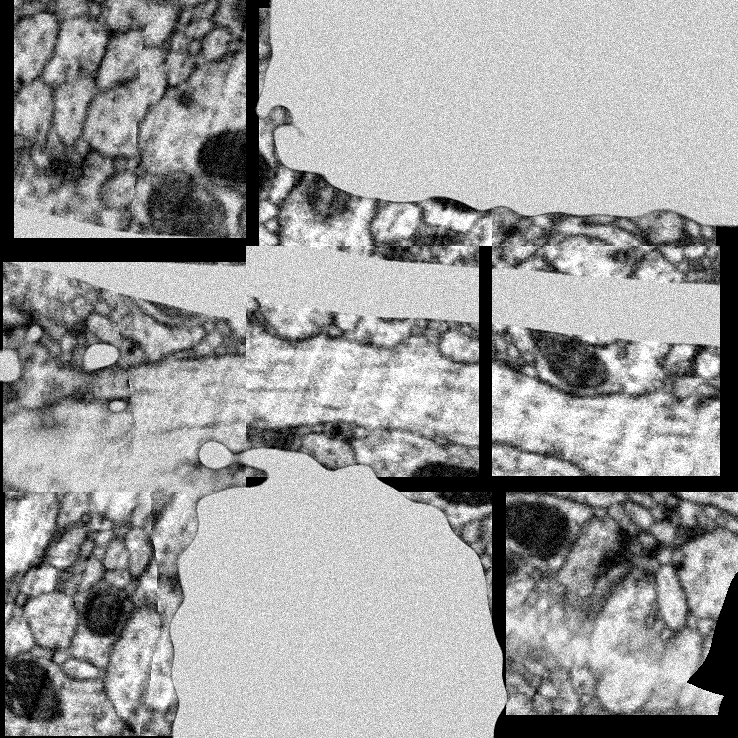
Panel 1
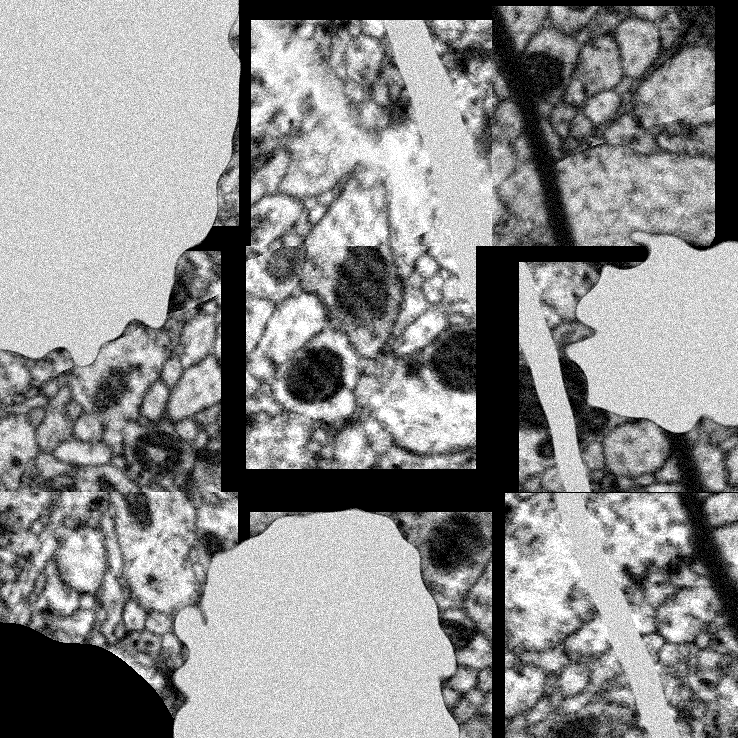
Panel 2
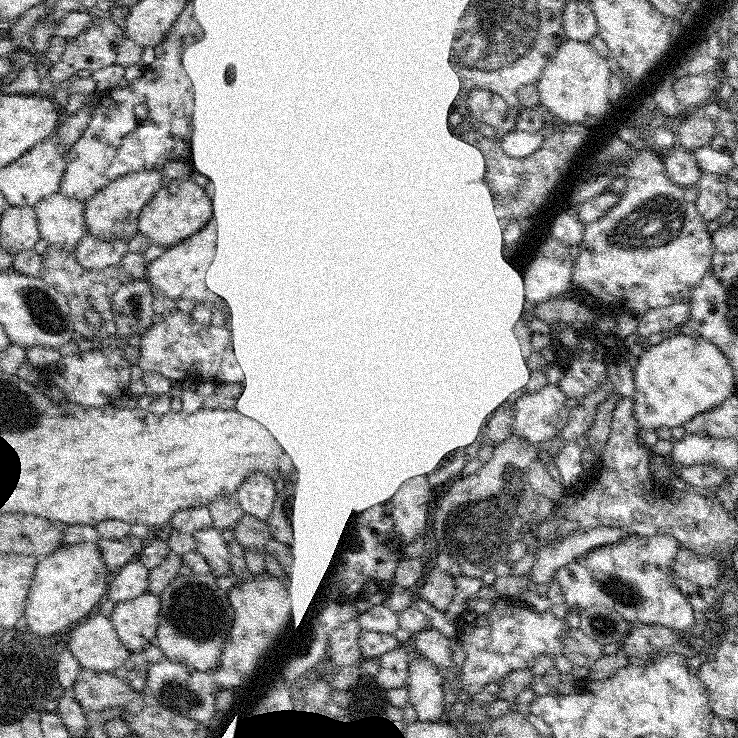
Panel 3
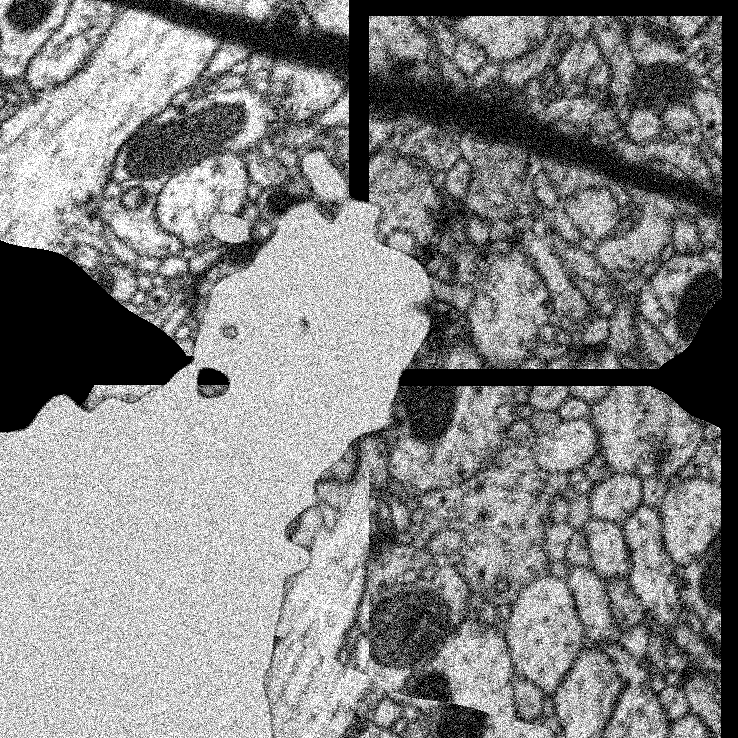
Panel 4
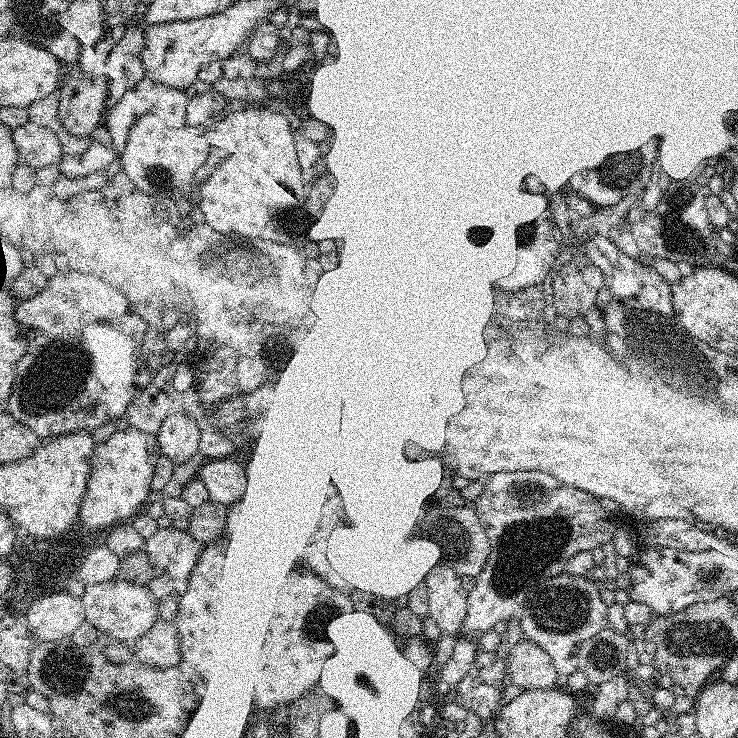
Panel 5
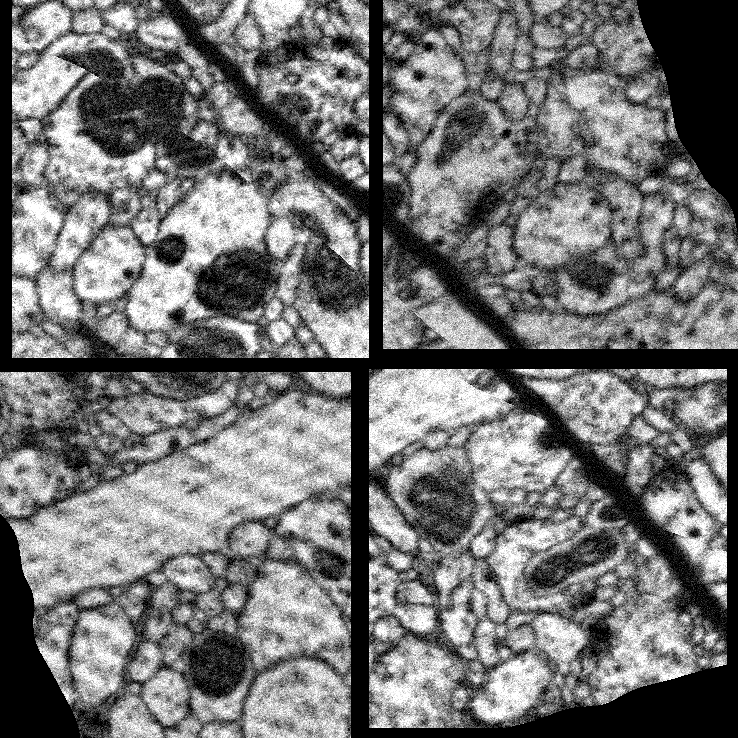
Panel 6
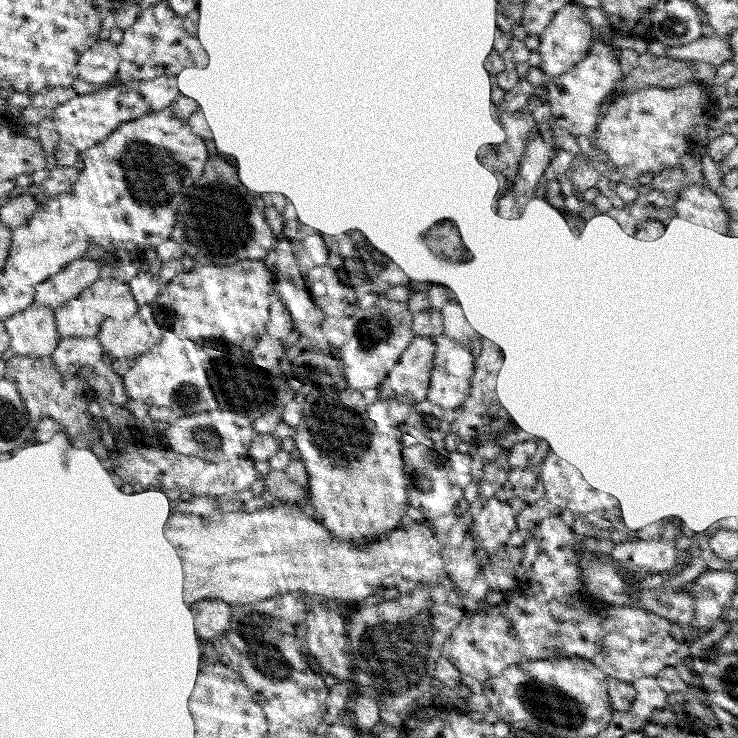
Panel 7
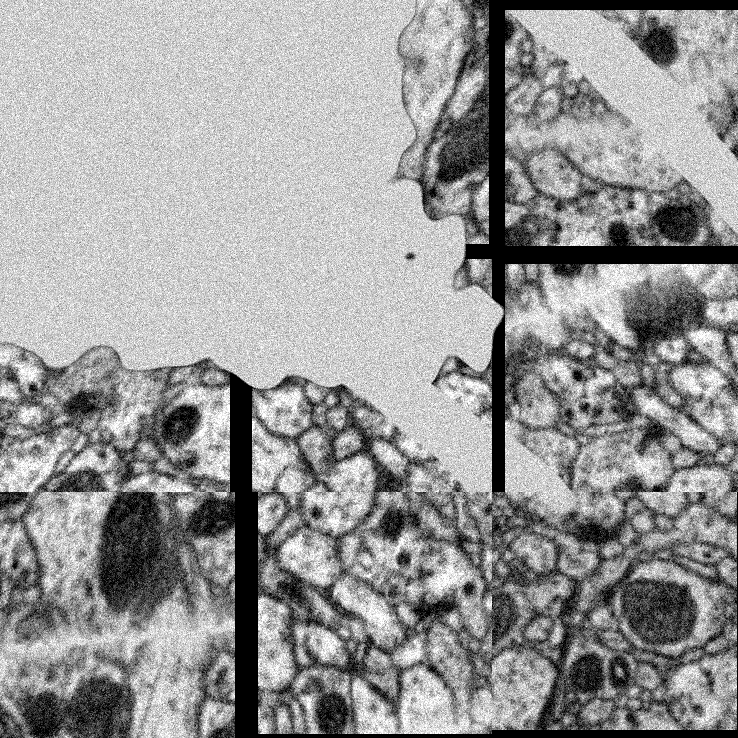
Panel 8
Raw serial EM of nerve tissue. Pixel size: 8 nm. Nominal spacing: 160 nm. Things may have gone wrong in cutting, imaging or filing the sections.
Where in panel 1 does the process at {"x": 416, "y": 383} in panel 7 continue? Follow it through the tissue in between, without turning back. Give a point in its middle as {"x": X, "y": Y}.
{"x": 399, "y": 220}

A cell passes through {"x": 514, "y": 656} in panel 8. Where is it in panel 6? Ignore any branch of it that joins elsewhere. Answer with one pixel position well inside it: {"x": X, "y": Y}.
{"x": 565, "y": 223}

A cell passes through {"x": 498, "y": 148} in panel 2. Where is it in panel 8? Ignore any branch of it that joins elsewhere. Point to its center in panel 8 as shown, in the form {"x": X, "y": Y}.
{"x": 352, "y": 482}

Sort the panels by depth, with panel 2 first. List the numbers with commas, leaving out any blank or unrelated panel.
2, 3, 7, 6, 1, 4, 5, 8

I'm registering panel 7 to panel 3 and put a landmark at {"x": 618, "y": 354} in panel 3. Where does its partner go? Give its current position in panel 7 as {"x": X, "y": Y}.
{"x": 518, "y": 459}

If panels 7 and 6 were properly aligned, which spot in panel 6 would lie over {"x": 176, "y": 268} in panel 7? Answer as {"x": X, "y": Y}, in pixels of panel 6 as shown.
{"x": 167, "y": 201}

